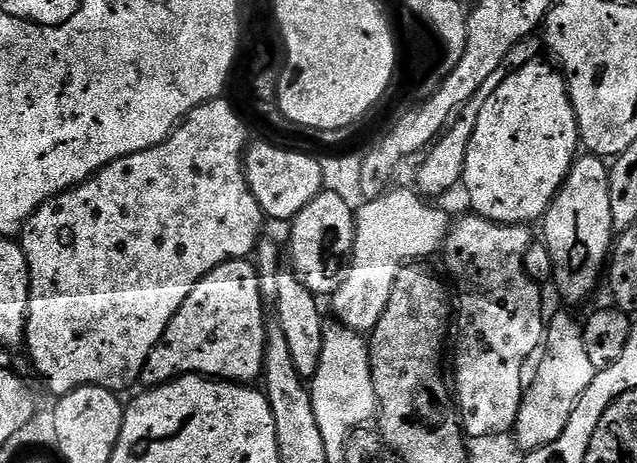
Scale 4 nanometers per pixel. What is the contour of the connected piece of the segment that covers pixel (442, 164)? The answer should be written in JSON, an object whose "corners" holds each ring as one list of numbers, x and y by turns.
{"corners":[[530,36,519,40,519,44,515,44,515,48,507,52,507,56,503,56,503,64,499,64,499,68,495,68,495,72,487,76,486,82,479,87,479,92,471,96,471,100,461,107,444,133,428,147,427,153,420,159,422,160,421,167,417,170,417,183,415,183,416,189,426,199,437,200,433,198,441,198,448,190,458,189,463,176,463,164,467,160,467,144,471,144,471,136,475,136,475,124,479,124,479,112,483,112,483,104,487,104,487,100,491,100,495,92,499,92,499,84,503,84,507,76,511,76,516,70,526,66,528,62,534,61,540,55,537,54,540,50,543,50,540,37]]}

